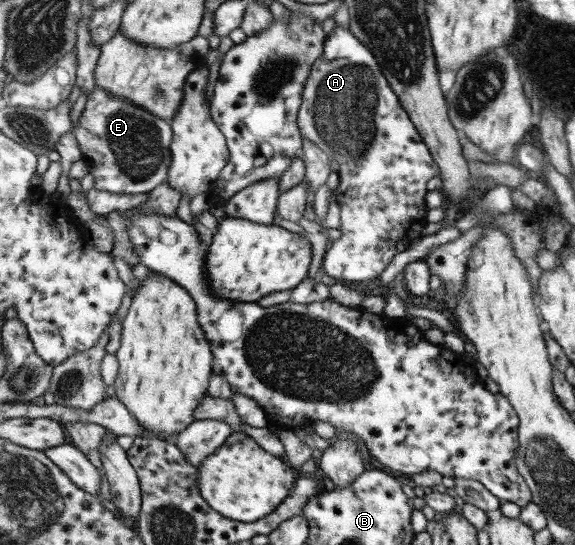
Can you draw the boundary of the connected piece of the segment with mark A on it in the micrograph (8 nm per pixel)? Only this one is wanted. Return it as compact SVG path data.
M335 26L326 41L323 59L318 59L313 66L313 79L309 79L303 98L299 113L302 135L339 163L342 179L337 189L341 236L326 251L322 263L324 271L338 281L353 286L358 281L378 278L391 265L395 255L409 251L413 242L431 229L425 204L427 183L433 177L441 178L443 171L416 123L413 123L412 116L389 84L376 54L351 28Z

